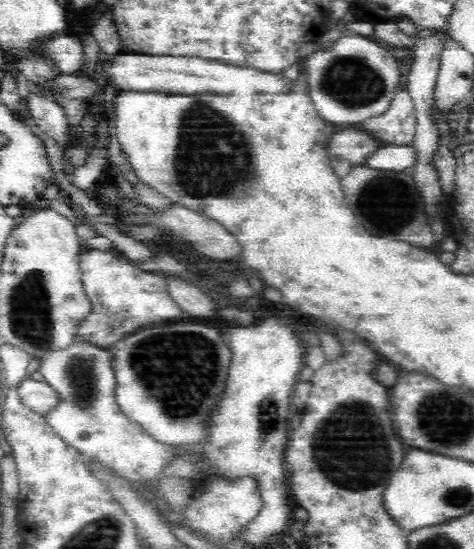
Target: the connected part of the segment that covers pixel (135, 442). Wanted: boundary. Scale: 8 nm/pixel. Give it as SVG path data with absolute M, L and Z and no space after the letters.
M76 342L68 350L60 350L60 353L51 354L48 360L42 362L38 370L43 374L45 381L62 397L62 402L54 410L48 412L46 420L52 429L81 453L95 456L118 474L139 485L142 480L161 478L159 473L170 463L168 449L164 443L154 440L152 436L140 429L140 426L129 421L116 403L114 396L116 379L110 367L112 358L113 356L106 349L96 347L92 343Z

